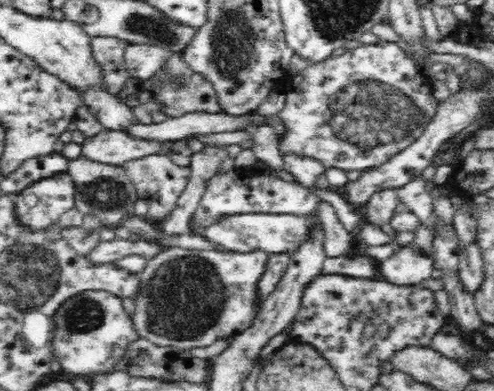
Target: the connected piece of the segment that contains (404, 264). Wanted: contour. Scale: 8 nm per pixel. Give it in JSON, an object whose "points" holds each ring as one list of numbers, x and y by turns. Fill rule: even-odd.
{"points":[[406,243,379,263,378,275,398,286,415,286,429,279,434,268,435,260,432,256]]}

